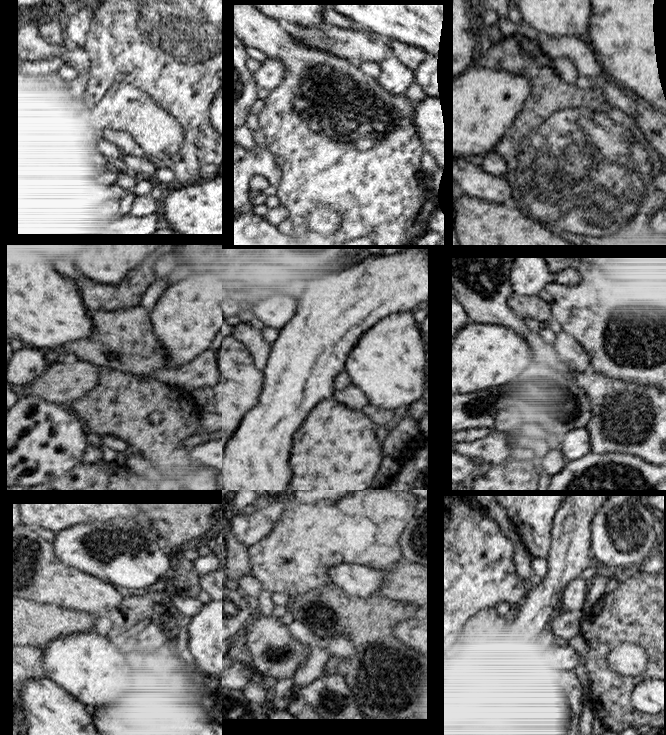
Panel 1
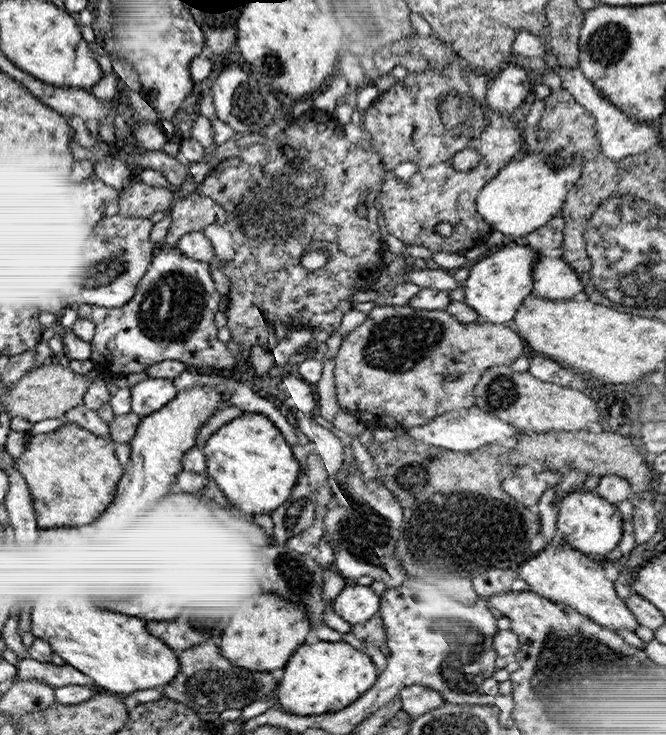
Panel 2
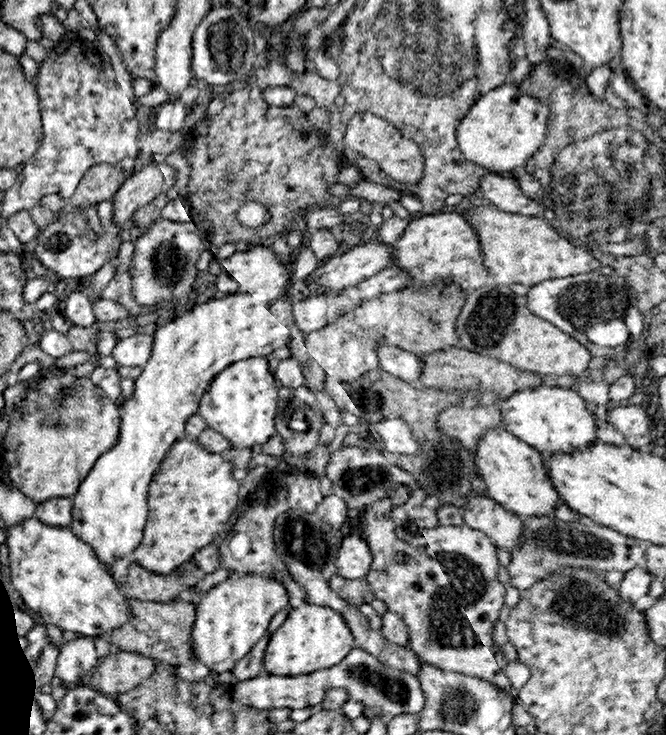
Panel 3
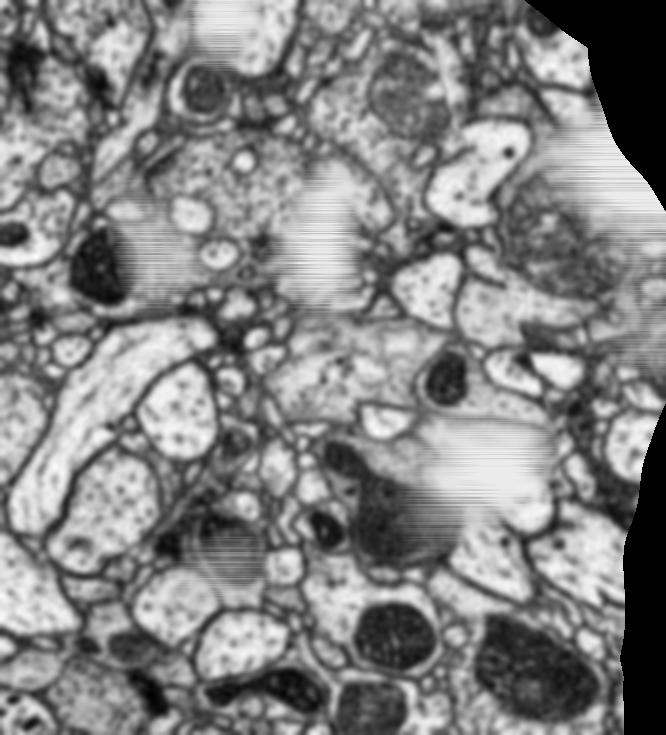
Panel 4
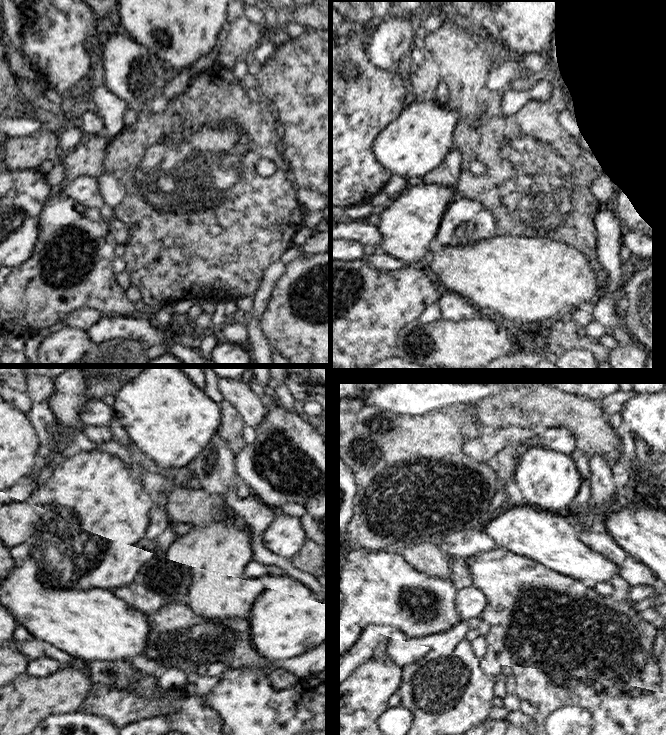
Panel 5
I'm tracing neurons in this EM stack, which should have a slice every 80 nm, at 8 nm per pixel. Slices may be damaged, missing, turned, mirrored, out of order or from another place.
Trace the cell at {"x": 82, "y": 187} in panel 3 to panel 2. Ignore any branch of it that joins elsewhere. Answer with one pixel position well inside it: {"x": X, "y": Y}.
{"x": 135, "y": 200}

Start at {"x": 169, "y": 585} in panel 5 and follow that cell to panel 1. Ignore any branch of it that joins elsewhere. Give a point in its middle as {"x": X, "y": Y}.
{"x": 96, "y": 297}

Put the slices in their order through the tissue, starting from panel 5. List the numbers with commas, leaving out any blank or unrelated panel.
5, 2, 4, 1, 3

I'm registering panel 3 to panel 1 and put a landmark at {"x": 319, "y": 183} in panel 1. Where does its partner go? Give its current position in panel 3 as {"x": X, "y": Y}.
{"x": 565, "y": 686}

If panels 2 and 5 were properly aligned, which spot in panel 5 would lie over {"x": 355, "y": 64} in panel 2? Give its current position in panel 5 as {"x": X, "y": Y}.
{"x": 242, "y": 22}

